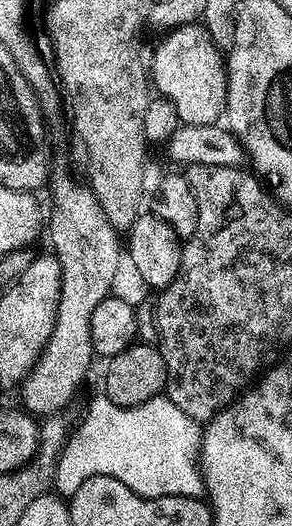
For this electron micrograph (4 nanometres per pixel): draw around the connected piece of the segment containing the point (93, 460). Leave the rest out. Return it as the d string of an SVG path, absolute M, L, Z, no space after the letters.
M106 395L91 401L83 422L58 450L59 462L53 465L53 489L69 499L93 475L121 479L142 497L197 497L205 493L201 450L203 435L200 422L189 419L177 403L160 395L137 407L121 407Z

